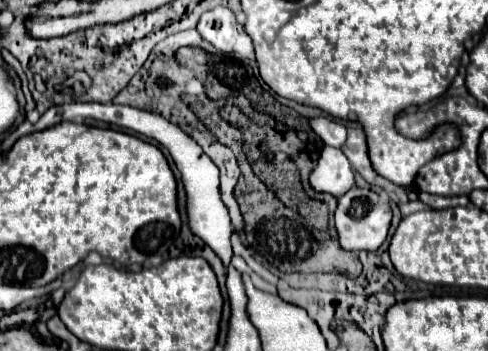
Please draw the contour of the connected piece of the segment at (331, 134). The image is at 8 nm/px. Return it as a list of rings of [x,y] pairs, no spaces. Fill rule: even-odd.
[[[313,117],[309,119],[311,129],[321,137],[321,141],[325,145],[331,147],[341,147],[341,143],[345,143],[345,127],[329,117]]]

